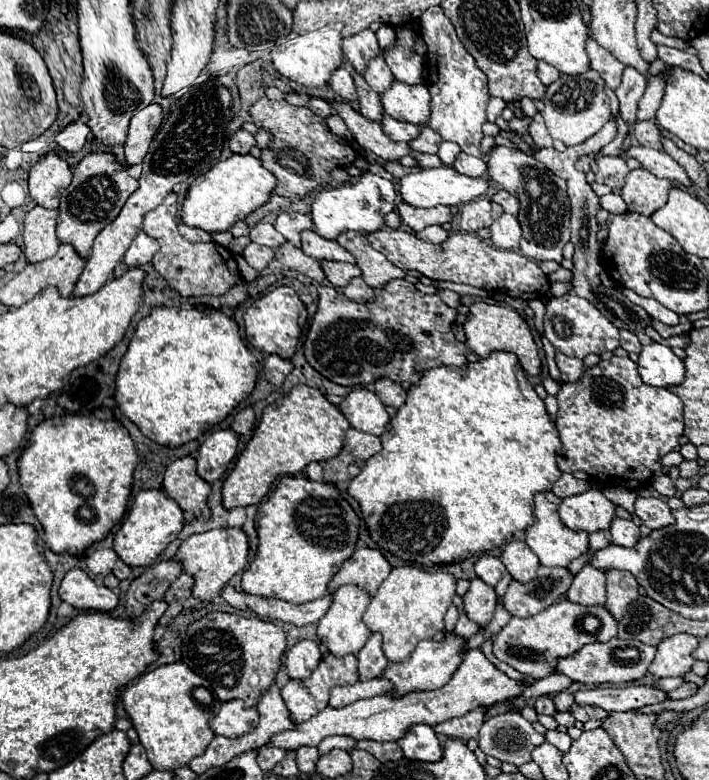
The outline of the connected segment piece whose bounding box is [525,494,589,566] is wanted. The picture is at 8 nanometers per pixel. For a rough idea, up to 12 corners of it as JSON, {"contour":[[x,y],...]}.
{"contour":[[535,496],[527,546],[543,566],[567,566],[589,548],[561,524],[557,506]]}

